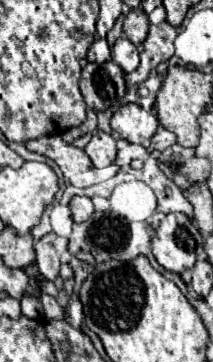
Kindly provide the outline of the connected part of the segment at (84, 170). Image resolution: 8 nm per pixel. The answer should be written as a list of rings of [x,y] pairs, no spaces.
[[[58,134],[28,140],[26,148],[54,160],[60,166],[64,178],[72,186],[78,186],[78,188],[86,188],[86,186],[104,182],[104,180],[116,176],[116,172],[120,170],[116,164],[110,164],[106,168],[96,168],[82,148],[76,148],[76,146],[64,142]]]

